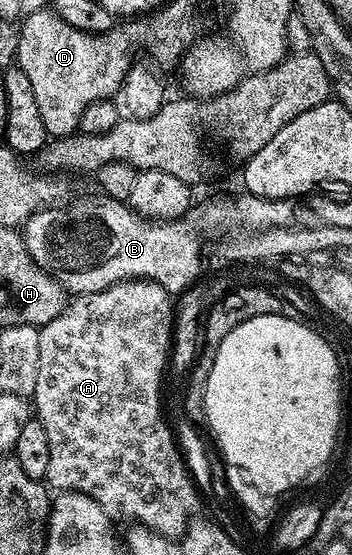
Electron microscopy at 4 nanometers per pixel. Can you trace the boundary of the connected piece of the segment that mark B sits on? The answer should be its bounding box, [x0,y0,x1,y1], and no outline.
[23,197,202,297]

